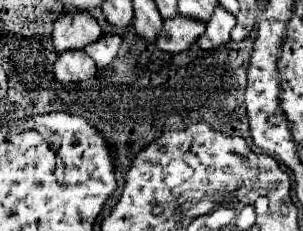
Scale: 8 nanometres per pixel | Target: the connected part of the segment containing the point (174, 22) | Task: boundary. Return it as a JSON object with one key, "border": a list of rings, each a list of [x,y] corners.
{"border":[[[169,17],[163,21],[161,33],[157,33],[157,47],[167,53],[179,53],[191,47],[197,37],[205,33],[201,21],[189,21],[189,17]]]}

